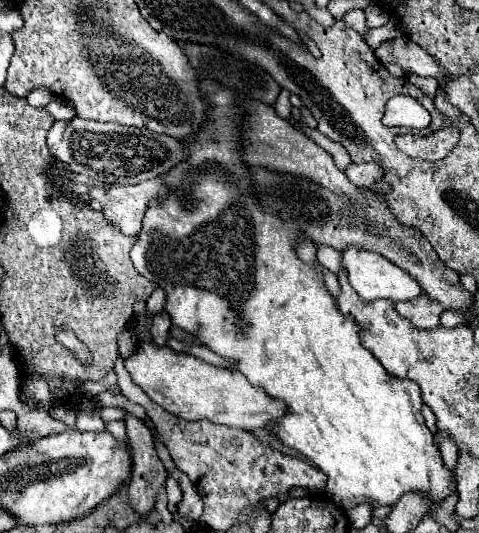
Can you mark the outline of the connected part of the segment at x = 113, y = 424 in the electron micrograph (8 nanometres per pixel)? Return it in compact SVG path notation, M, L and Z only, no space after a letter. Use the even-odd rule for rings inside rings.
M120 419L120 421L108 421L108 423L106 423L106 429L108 429L108 433L112 433L116 439L120 439L120 441L126 439L126 425L124 425L122 419Z

